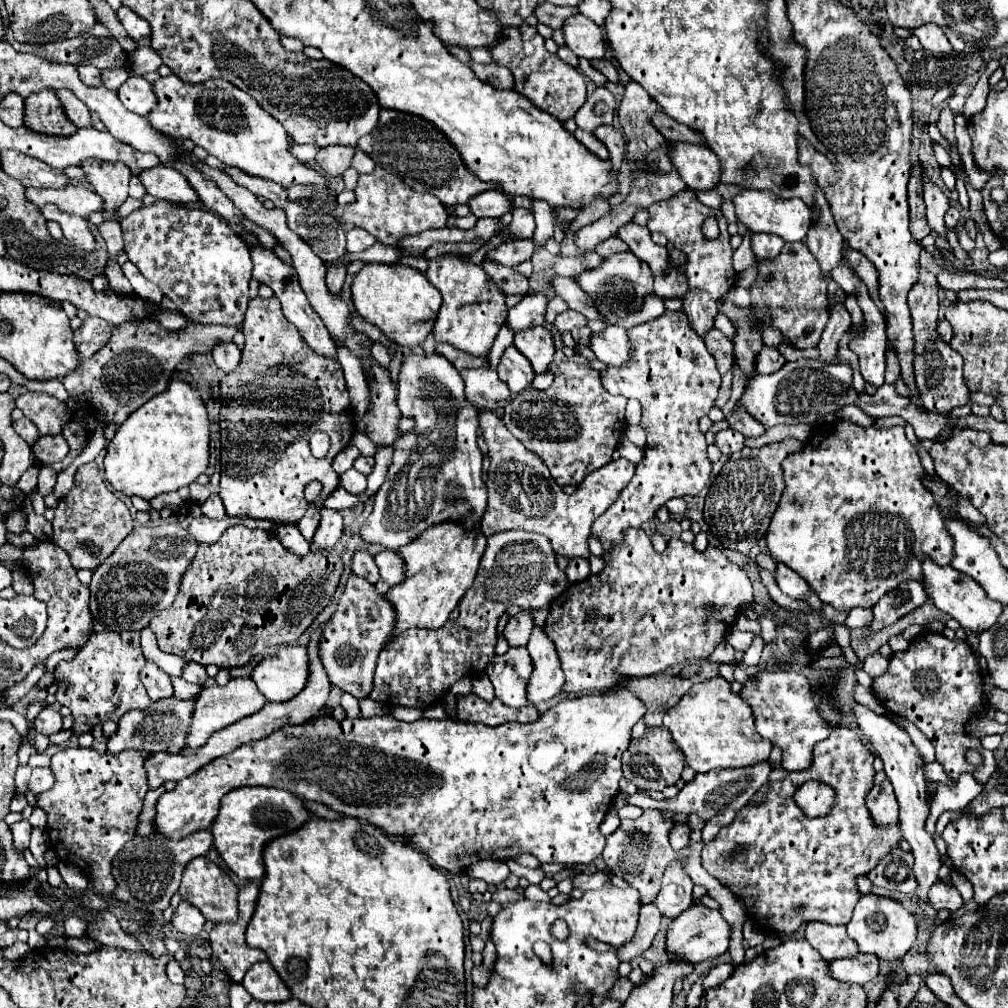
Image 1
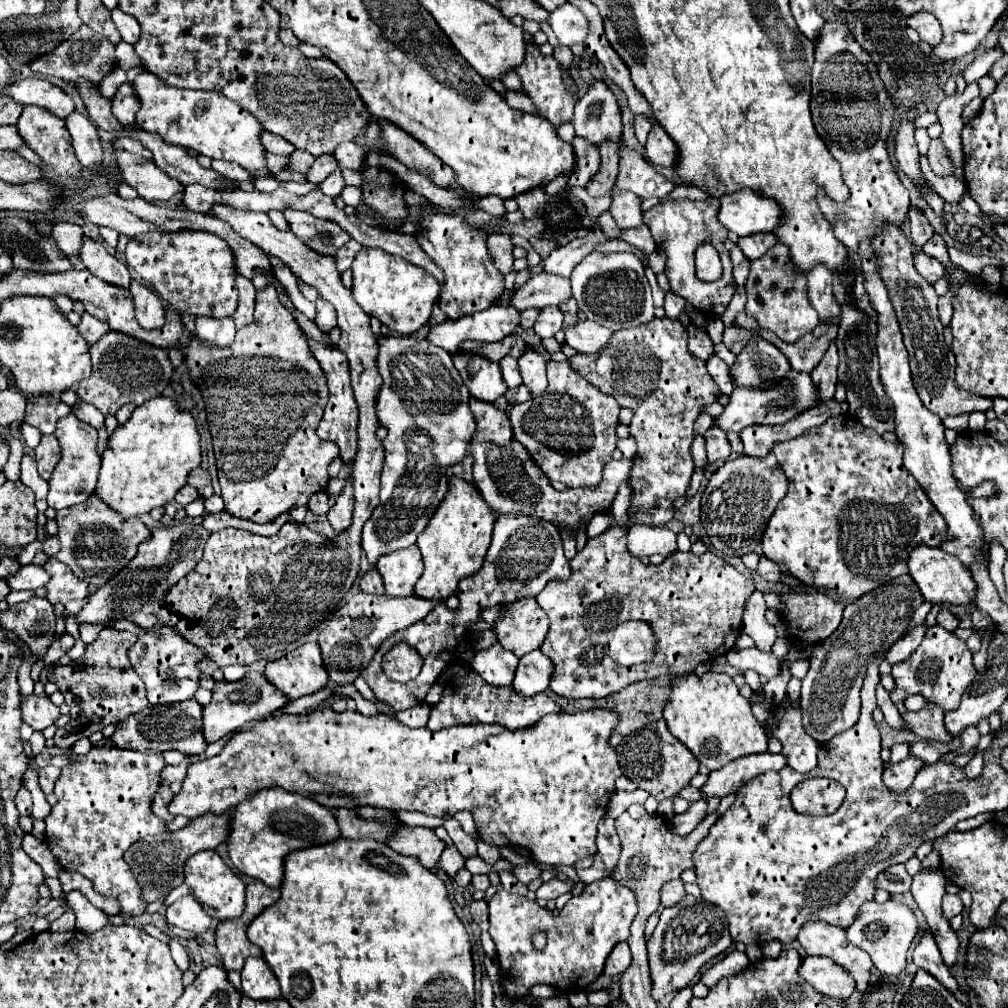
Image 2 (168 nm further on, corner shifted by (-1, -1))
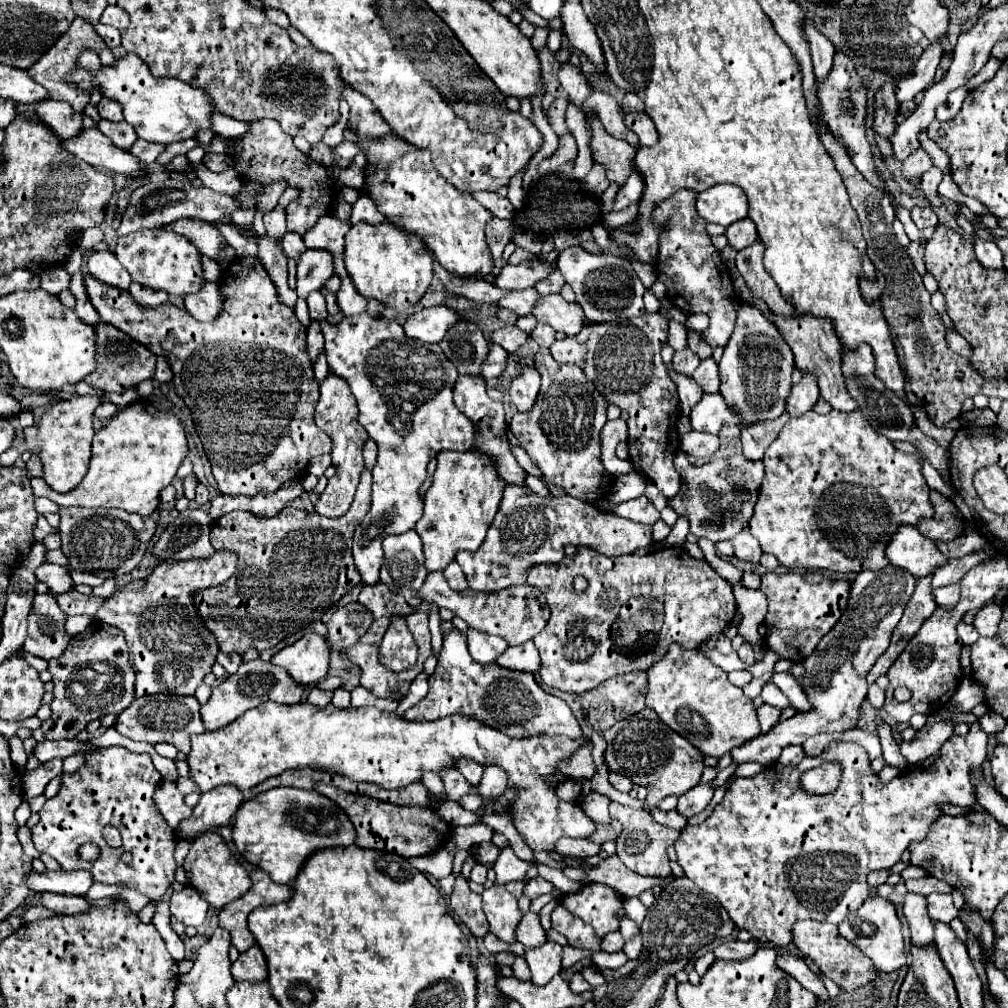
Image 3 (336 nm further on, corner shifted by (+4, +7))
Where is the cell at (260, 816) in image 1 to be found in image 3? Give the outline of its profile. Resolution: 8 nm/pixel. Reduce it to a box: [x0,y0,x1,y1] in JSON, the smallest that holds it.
[233,788,355,884]

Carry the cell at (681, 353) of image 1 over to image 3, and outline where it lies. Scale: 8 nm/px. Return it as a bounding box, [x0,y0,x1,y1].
[551,314,679,498]

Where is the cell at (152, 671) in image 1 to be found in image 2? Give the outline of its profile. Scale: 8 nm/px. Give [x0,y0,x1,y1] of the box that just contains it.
[128,626,206,704]

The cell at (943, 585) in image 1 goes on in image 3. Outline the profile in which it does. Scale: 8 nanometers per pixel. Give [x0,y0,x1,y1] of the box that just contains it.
[887,526,949,578]

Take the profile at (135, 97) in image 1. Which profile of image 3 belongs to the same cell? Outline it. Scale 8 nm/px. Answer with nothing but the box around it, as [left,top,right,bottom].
[97,98,123,122]

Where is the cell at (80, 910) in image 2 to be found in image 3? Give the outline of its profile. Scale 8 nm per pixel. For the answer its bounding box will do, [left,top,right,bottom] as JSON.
[27,870,93,896]

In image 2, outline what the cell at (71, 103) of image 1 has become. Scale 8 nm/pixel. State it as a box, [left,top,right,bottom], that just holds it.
[6,78,76,118]

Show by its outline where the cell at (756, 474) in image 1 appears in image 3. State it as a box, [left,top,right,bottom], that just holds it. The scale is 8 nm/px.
[669,450,765,542]

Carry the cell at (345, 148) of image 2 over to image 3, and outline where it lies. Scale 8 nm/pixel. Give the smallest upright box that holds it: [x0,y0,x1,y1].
[323,112,347,148]

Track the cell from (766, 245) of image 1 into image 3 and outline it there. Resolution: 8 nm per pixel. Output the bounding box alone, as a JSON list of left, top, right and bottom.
[725,218,757,250]

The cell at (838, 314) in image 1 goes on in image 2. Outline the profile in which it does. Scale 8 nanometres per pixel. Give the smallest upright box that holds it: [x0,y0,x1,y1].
[810,342,838,402]

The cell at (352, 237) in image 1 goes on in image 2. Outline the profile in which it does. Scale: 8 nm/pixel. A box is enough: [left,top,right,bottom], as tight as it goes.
[332,240,362,274]

